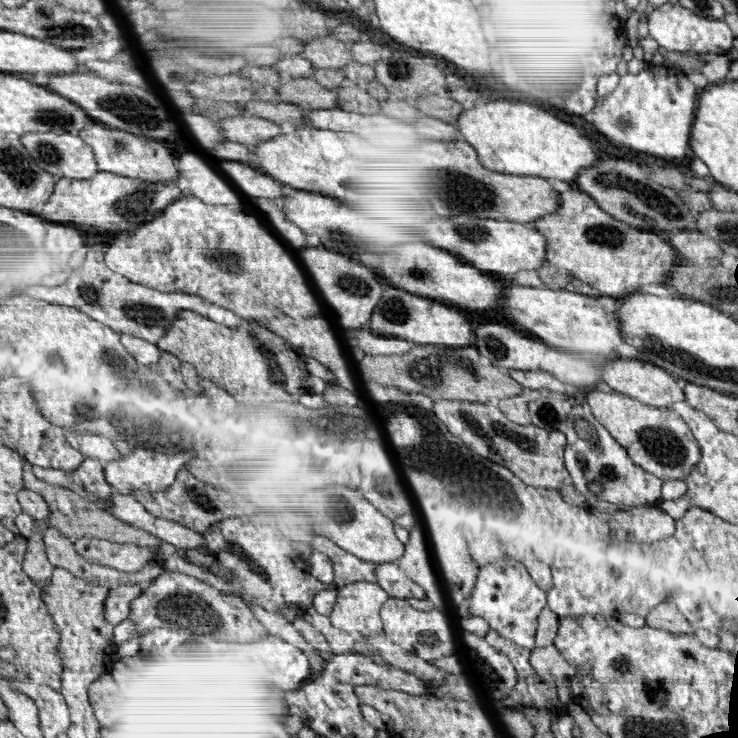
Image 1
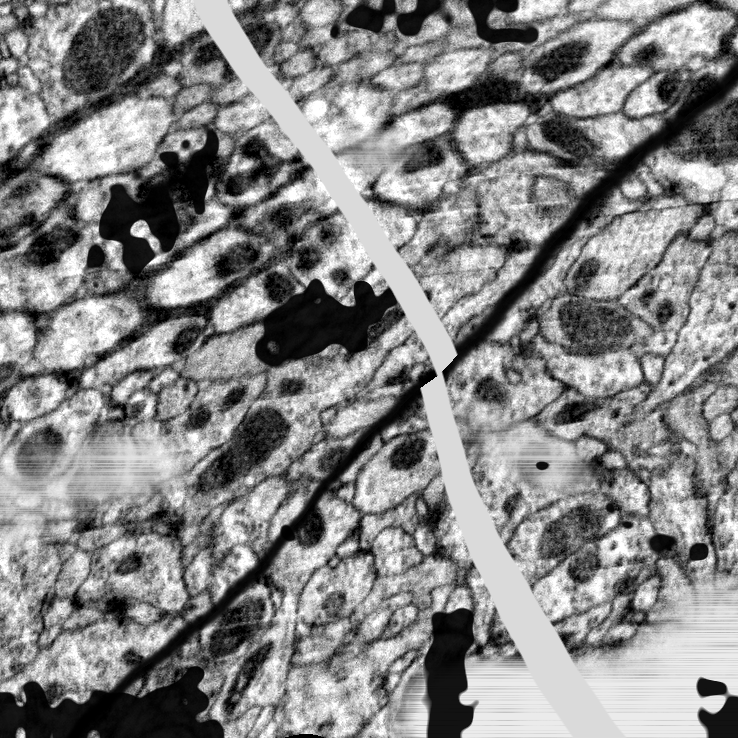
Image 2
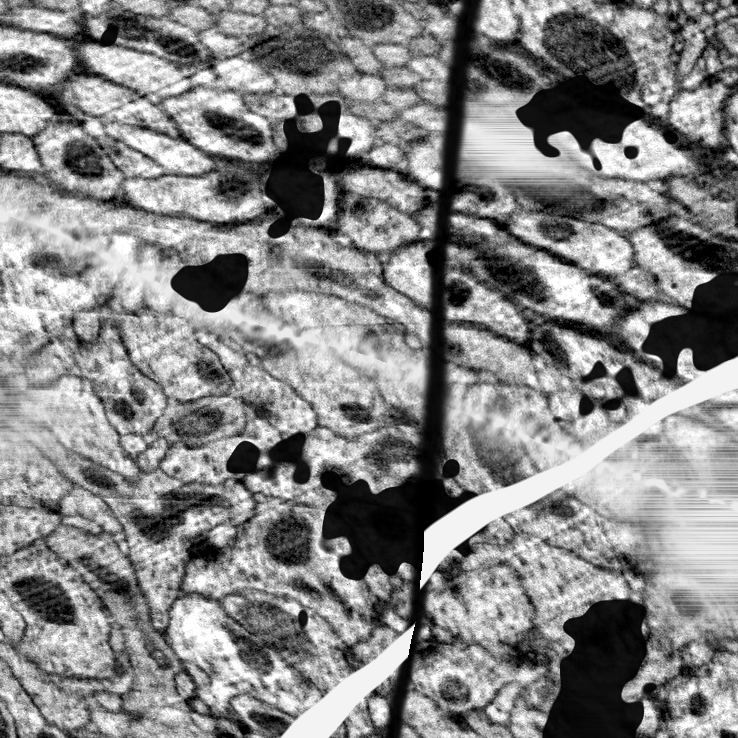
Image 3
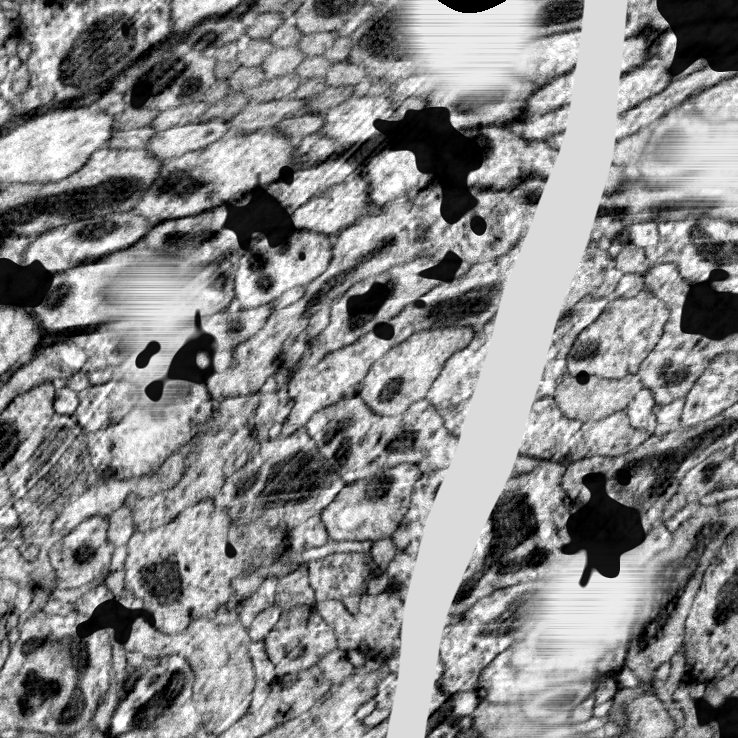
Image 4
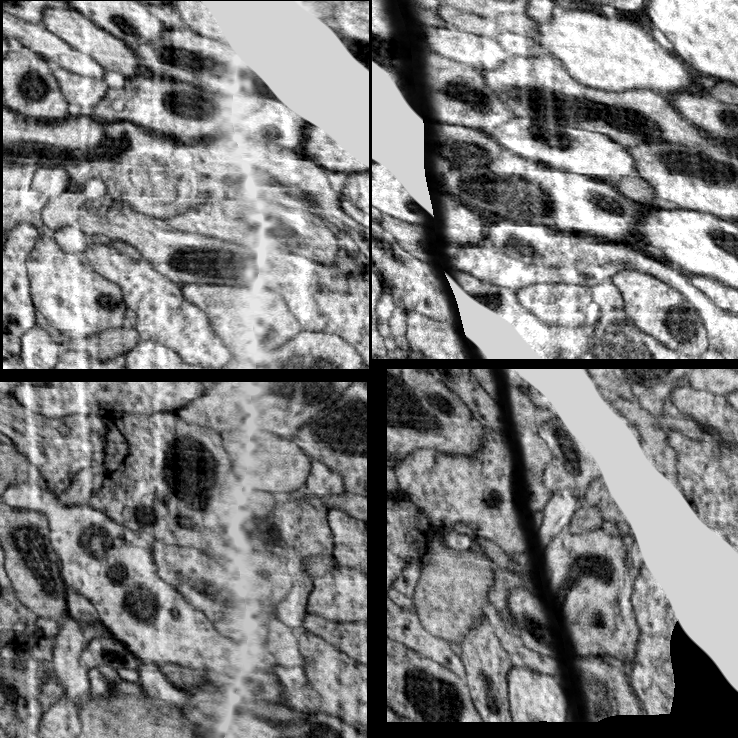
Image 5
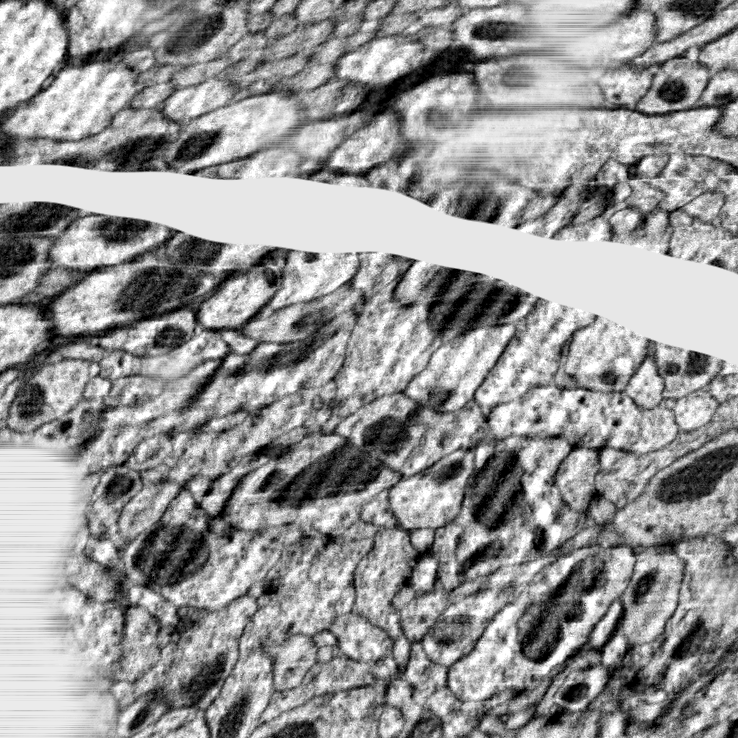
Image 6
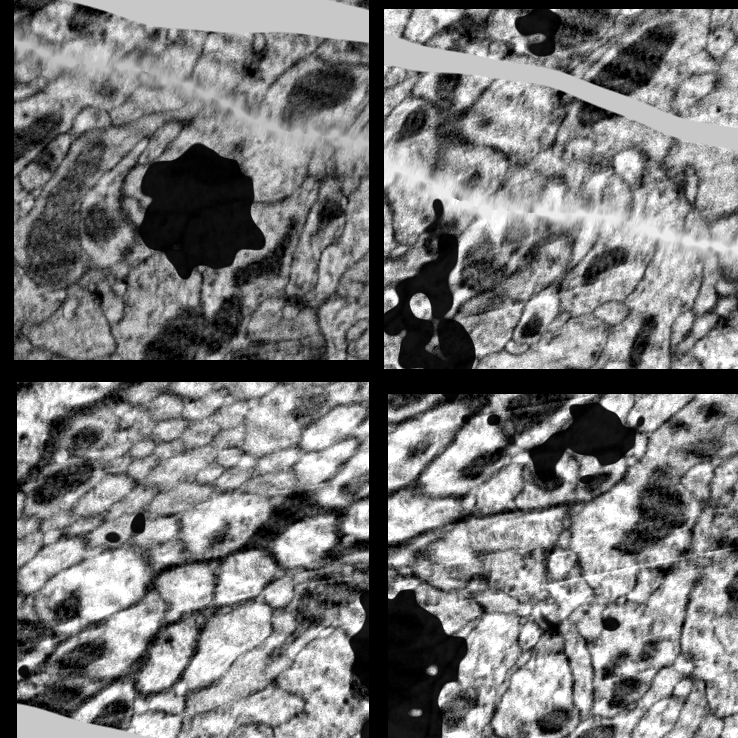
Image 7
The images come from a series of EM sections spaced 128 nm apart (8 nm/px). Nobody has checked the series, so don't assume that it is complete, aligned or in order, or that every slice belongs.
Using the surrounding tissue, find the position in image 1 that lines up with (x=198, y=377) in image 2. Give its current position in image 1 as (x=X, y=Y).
(x=494, y=386)

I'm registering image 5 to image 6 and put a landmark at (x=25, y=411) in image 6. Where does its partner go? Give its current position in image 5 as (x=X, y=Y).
(x=692, y=320)

